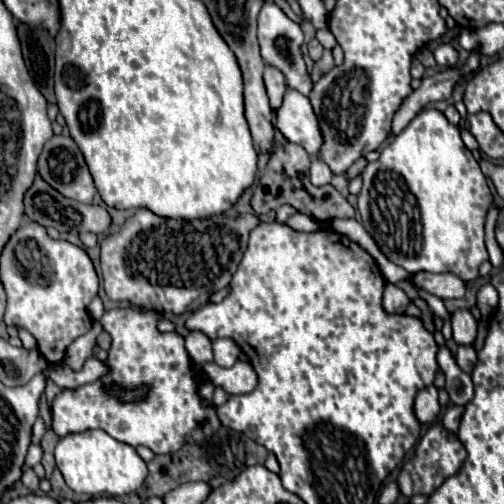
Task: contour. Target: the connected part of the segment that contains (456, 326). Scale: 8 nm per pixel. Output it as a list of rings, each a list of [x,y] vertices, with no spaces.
[[[461,308],[451,314],[451,324],[453,324],[453,340],[457,344],[473,344],[477,336],[477,320],[467,308]]]

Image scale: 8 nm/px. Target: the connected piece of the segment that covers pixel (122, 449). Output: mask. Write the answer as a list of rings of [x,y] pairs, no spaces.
[[[101,430],[67,434],[65,438],[61,438],[55,448],[55,462],[69,488],[91,496],[93,494],[123,496],[135,492],[147,476],[147,466],[139,458],[135,448],[111,438],[107,432]]]

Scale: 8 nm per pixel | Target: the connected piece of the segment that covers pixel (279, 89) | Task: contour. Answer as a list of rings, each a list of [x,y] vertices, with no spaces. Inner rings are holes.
[[[267,64],[263,78],[265,78],[265,88],[267,88],[267,94],[269,94],[269,100],[271,100],[271,108],[279,108],[281,98],[287,90],[285,76],[281,76],[281,72],[277,72],[277,68]]]

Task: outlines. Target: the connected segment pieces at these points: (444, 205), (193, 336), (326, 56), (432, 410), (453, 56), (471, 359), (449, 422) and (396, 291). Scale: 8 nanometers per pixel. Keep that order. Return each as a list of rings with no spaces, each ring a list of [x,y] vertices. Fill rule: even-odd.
[[[427,108],[423,112],[419,112],[411,122],[409,126],[397,134],[383,150],[381,150],[381,156],[377,162],[371,162],[367,164],[367,168],[363,170],[363,188],[359,192],[359,214],[361,214],[361,224],[363,228],[371,234],[371,238],[377,242],[379,250],[397,266],[405,268],[409,274],[415,274],[415,272],[421,272],[421,270],[427,270],[427,272],[451,272],[455,276],[459,276],[461,280],[465,280],[467,284],[475,282],[479,278],[479,266],[489,258],[487,254],[487,248],[485,248],[485,216],[487,216],[487,210],[493,206],[493,194],[487,186],[487,180],[479,168],[479,162],[473,158],[473,154],[467,150],[467,146],[463,144],[461,140],[461,134],[459,134],[459,128],[453,126],[443,112],[435,110],[435,108]]]
[[[191,330],[185,336],[185,348],[191,356],[191,360],[195,364],[203,364],[203,362],[213,362],[213,350],[211,350],[211,340],[199,332],[199,330]]]
[[[323,50],[321,60],[317,60],[317,62],[313,64],[311,80],[313,80],[313,82],[317,82],[317,80],[319,80],[325,72],[329,72],[333,66],[335,66],[335,62],[333,62],[333,56],[331,56],[331,50]]]
[[[429,386],[425,390],[421,390],[415,398],[415,416],[421,424],[431,424],[437,414],[439,414],[441,406],[439,406],[439,400],[437,400],[437,388],[435,386]]]
[[[441,44],[435,50],[435,60],[441,68],[453,68],[459,64],[459,52],[451,44]]]
[[[459,346],[457,354],[455,354],[455,360],[457,360],[457,364],[461,366],[463,372],[471,374],[473,366],[477,364],[477,350],[473,346]]]
[[[451,406],[451,408],[445,412],[445,416],[443,416],[443,428],[445,428],[449,434],[457,434],[461,414],[463,414],[463,408],[461,408],[461,406]]]
[[[387,284],[385,286],[385,294],[383,294],[383,308],[389,314],[403,314],[409,308],[411,300],[409,296],[395,284]]]

